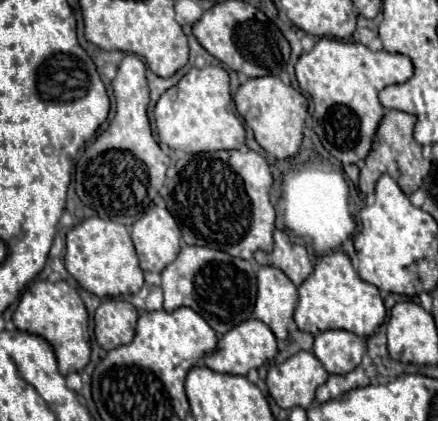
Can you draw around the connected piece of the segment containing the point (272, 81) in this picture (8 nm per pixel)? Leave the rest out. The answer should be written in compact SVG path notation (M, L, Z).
M274 75L250 77L238 87L234 103L264 151L272 153L276 159L288 159L298 153L302 143L302 125L308 115L308 99L300 91L282 83L282 79Z

